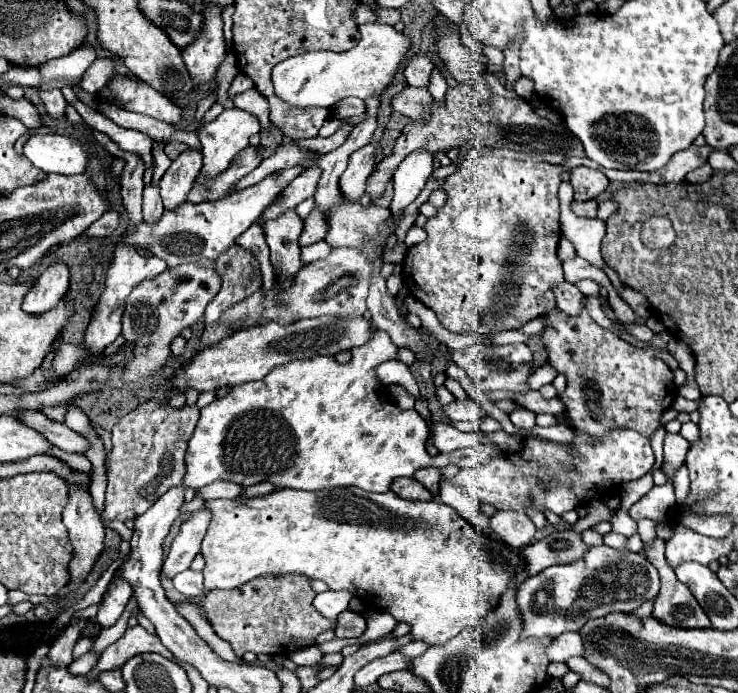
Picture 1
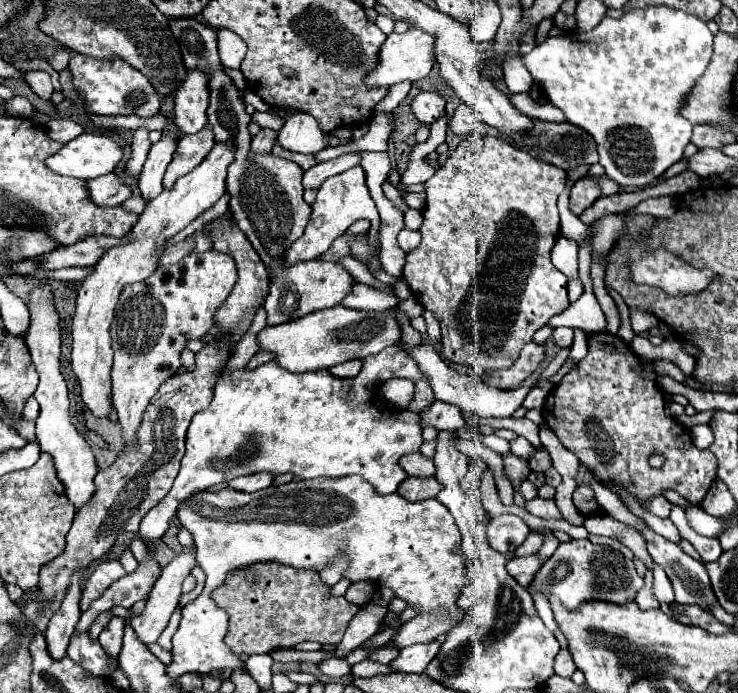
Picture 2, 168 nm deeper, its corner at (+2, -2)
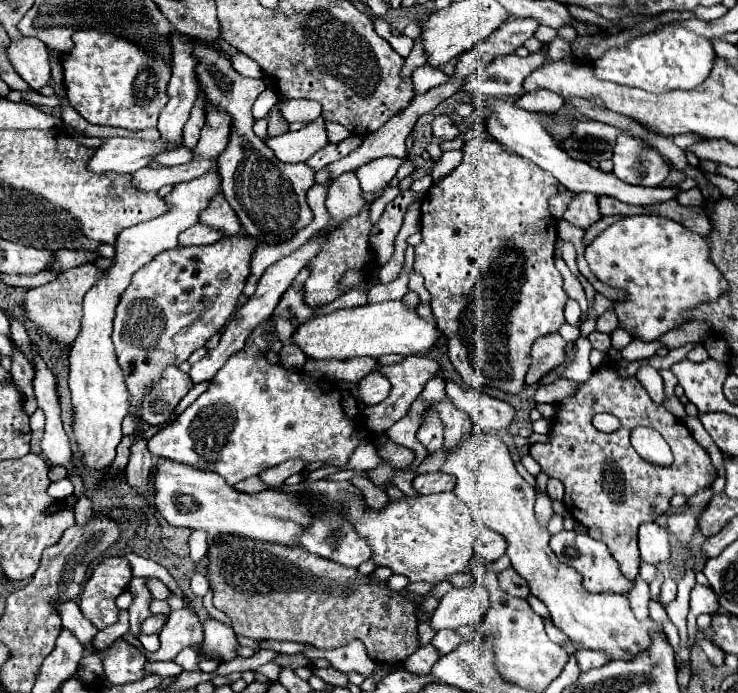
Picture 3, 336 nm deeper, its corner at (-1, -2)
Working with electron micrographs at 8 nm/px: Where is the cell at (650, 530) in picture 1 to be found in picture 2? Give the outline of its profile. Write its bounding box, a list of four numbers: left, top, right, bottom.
[653,565,673,603]

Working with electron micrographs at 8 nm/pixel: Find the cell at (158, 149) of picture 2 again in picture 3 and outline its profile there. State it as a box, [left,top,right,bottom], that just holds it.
[158,33,198,143]

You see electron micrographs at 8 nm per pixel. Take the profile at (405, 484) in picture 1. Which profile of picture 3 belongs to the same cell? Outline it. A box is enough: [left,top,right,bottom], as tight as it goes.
[412,471,456,495]

